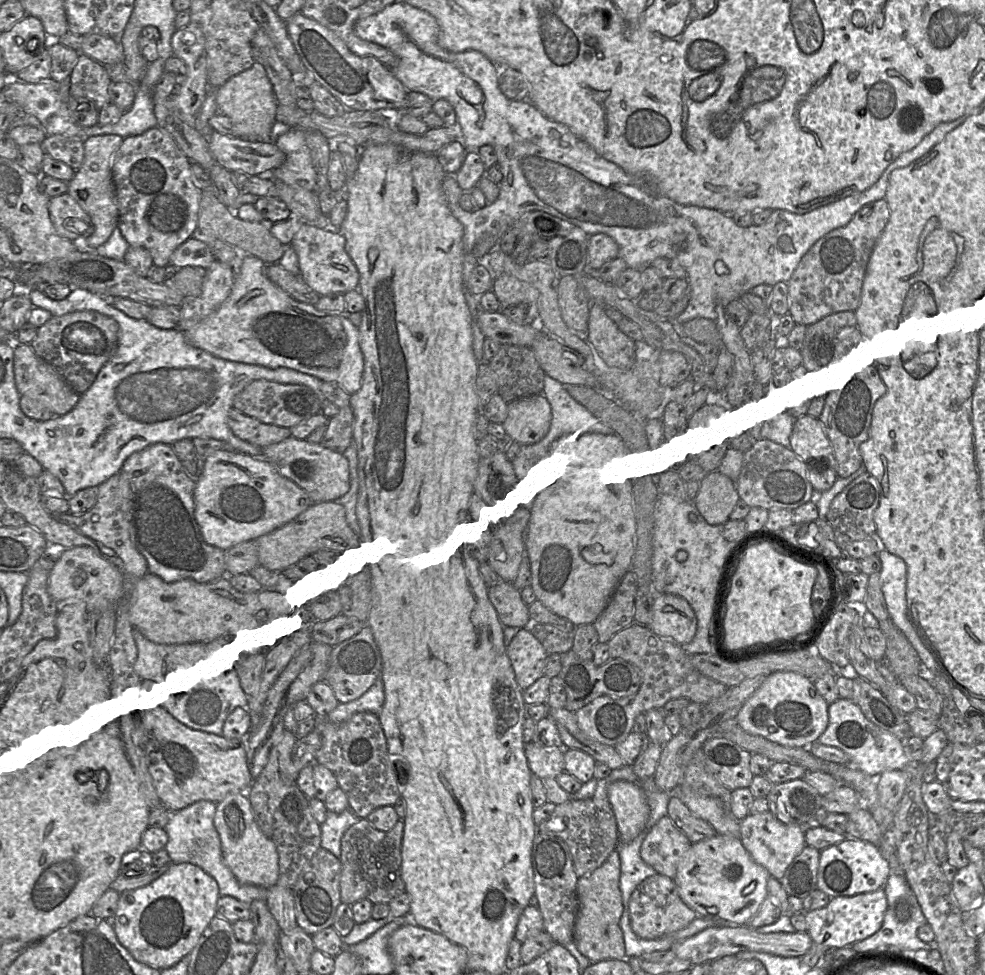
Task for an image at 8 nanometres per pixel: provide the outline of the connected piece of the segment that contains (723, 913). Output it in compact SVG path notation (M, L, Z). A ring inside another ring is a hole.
M717 835L707 842L690 847L680 861L674 882L683 902L705 919L727 920L739 926L746 926L768 897L767 882L770 873L755 863L743 847L740 839Z

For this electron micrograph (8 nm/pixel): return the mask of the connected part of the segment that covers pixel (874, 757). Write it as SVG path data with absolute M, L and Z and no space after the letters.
M839 698L829 705L828 714L828 726L818 742L844 751L848 755L849 764L857 769L878 777L887 770L902 770L911 762L905 752L904 741L868 720L855 702Z

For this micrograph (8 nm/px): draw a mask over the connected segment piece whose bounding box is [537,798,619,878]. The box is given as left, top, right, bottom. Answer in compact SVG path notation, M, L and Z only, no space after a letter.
M570 799L556 805L549 818L537 826L537 833L559 837L568 845L578 878L601 866L619 843L617 821L609 799Z

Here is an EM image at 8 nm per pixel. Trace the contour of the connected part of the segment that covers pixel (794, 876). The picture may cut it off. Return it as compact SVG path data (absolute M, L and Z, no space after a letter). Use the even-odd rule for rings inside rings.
M806 845L794 858L780 880L788 896L804 899L817 889L819 857L819 850Z

